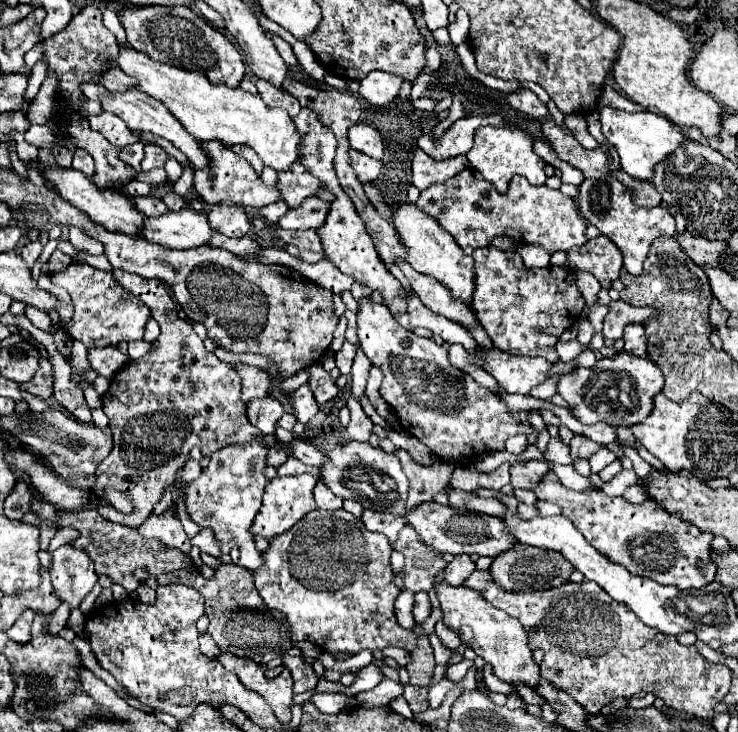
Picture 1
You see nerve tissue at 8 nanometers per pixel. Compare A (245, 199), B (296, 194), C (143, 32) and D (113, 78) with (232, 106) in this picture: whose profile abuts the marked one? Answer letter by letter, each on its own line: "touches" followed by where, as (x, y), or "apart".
A: touches (216, 139)
B: touches (289, 168)
C: touches (182, 68)
D: touches (126, 74)

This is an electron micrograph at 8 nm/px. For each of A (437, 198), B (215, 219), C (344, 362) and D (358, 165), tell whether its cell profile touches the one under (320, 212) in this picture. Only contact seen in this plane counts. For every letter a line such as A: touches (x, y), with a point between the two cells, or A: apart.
A: apart
B: apart
C: apart
D: apart

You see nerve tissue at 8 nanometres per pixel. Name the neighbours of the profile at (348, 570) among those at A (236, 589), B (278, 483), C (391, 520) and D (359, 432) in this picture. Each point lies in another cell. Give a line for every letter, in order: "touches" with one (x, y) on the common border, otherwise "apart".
A: touches (285, 619)
B: touches (293, 526)
C: touches (375, 531)
D: apart

